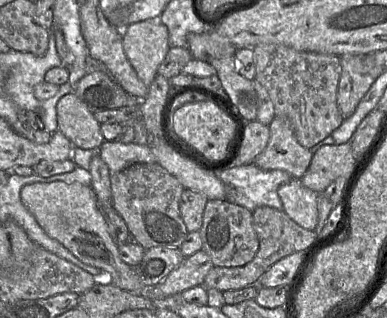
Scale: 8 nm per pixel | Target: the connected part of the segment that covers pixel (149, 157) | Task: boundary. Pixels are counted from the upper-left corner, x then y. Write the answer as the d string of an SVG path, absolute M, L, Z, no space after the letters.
M105 140L98 149L98 154L107 164L111 175L134 164L157 162L149 145L140 145L135 142L124 144L118 140Z

